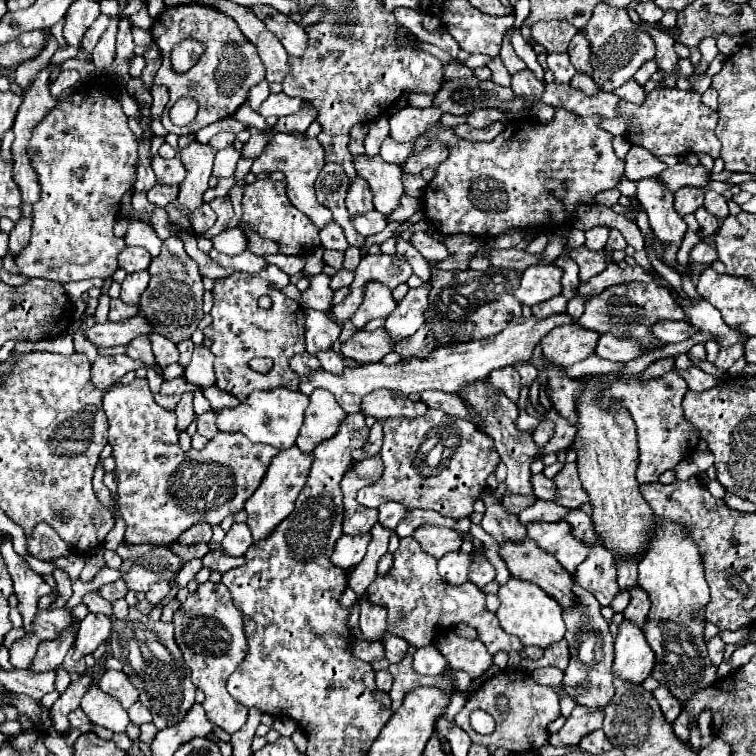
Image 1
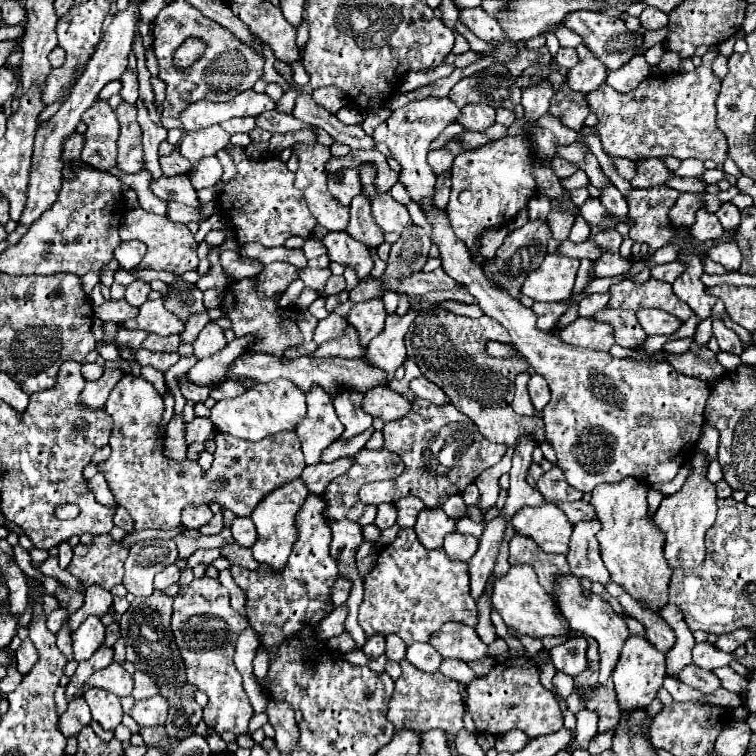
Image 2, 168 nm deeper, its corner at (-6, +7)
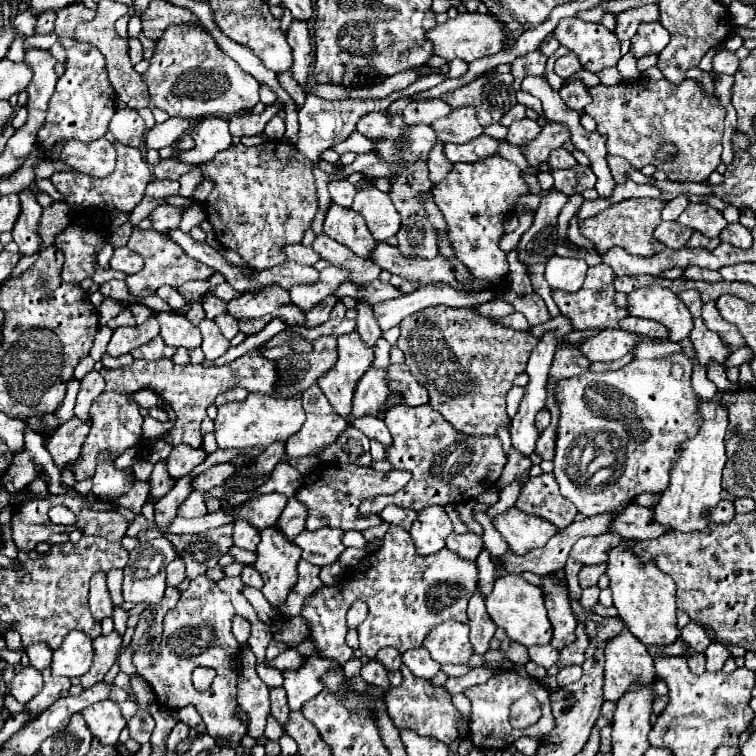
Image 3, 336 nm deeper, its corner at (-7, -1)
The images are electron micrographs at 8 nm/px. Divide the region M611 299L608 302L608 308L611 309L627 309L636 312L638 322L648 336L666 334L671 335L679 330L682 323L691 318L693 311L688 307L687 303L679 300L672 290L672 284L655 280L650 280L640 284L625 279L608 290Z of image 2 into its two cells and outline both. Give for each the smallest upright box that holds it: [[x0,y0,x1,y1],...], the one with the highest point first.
[[608,277,694,323],[636,309,682,336]]

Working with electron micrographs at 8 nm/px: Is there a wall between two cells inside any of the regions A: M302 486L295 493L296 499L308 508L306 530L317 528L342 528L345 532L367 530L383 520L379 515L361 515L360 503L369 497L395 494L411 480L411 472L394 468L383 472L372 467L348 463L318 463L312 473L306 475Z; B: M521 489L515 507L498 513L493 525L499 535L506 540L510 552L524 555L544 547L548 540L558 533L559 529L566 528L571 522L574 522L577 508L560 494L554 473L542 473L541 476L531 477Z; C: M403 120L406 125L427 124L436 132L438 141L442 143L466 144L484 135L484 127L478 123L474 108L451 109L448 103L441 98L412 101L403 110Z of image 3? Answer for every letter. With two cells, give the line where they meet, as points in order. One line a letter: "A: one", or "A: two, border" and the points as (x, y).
A: one
B: two, border (515, 507), (527, 513), (548, 519), (559, 528)
C: two, border (451, 109), (447, 116), (438, 119), (430, 125)

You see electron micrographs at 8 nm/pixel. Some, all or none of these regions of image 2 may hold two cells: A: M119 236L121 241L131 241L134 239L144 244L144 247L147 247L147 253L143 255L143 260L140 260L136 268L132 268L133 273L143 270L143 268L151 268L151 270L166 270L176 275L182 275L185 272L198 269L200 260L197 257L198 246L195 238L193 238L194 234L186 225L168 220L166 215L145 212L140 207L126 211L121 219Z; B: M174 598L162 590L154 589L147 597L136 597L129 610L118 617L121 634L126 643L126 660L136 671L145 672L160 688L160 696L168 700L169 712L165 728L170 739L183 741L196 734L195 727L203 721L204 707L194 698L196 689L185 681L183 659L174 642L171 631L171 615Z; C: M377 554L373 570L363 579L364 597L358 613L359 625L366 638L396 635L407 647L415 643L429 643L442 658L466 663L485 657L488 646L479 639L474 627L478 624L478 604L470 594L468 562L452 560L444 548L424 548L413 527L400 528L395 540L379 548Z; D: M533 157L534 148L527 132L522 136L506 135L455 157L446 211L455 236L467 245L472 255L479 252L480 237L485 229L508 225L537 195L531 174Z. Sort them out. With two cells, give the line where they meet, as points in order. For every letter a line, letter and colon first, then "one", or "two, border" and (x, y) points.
A: one
B: one
C: two, border (473, 626), (461, 621), (447, 621), (430, 636), (428, 642)
D: one

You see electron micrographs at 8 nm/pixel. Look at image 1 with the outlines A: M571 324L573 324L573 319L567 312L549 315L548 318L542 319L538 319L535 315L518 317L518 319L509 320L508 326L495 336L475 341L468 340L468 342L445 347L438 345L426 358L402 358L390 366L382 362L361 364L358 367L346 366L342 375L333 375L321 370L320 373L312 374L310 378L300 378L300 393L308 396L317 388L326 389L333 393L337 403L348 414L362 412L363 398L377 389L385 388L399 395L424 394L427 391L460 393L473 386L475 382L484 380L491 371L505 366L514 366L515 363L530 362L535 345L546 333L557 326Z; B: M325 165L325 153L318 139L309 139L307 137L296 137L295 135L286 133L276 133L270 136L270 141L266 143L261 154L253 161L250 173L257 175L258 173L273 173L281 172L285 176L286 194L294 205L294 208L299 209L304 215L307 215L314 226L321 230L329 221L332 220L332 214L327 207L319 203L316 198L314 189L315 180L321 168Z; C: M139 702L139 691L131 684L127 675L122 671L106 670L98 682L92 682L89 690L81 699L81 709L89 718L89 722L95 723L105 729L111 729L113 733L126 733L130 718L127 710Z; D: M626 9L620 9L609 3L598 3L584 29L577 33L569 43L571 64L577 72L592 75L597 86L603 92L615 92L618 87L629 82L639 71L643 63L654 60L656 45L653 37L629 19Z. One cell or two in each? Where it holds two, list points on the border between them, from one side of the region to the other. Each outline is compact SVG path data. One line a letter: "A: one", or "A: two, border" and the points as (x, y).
A: one
B: one
C: two, border (96, 682), (104, 692), (111, 695), (126, 710)
D: two, border (584, 29), (590, 47), (589, 61), (592, 74)

